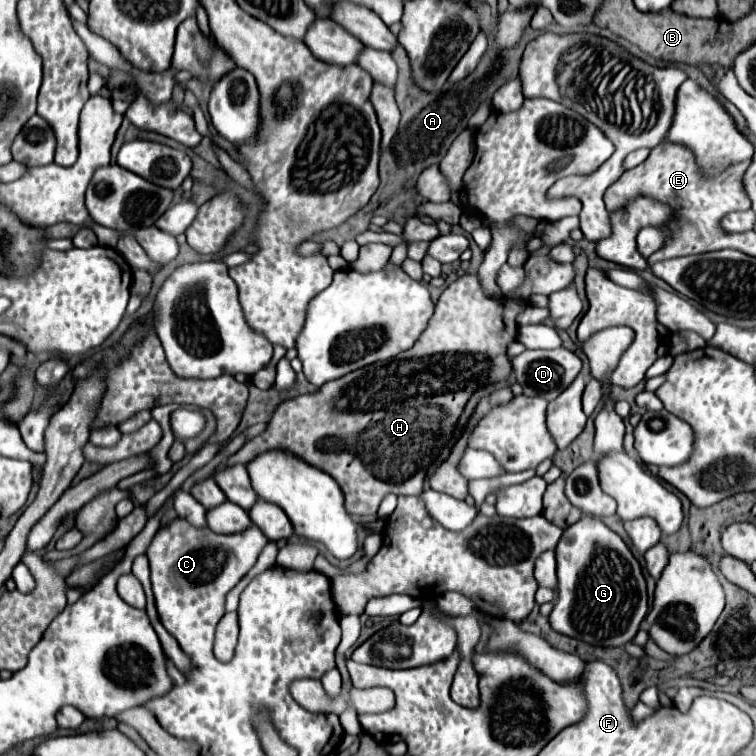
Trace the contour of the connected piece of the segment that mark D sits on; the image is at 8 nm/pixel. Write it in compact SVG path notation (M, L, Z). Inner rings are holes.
M564 346L556 348L556 350L524 350L520 356L512 358L512 370L516 376L516 382L522 386L522 394L524 396L540 396L544 400L554 400L556 396L560 396L578 376L582 368L580 358L566 350Z

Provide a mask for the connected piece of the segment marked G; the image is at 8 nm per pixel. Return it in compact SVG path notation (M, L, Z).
M582 516L576 524L568 526L556 546L558 560L558 600L550 614L550 624L556 632L578 638L592 646L624 646L632 642L640 630L640 622L646 616L646 580L640 562L632 556L626 542L612 532L600 518Z

